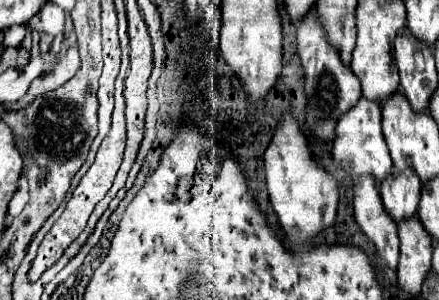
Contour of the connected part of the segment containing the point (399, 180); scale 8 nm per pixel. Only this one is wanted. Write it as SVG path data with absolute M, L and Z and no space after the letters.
M395 170L381 182L381 198L385 210L399 222L401 218L415 216L421 196L421 182L407 170L407 174L395 174Z

